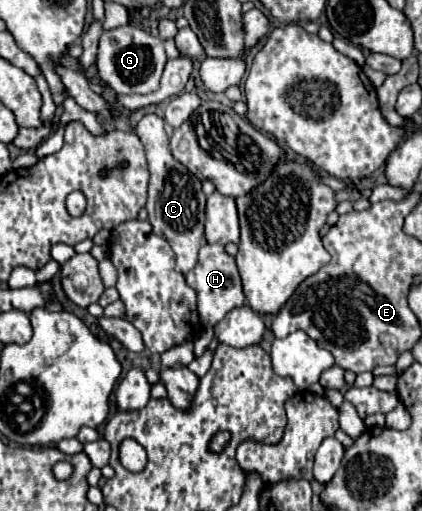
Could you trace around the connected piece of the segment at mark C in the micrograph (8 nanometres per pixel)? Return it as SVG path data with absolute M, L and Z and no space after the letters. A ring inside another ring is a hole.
M145 115L137 127L137 137L141 139L147 163L149 163L149 199L147 199L147 211L149 211L149 223L153 225L153 233L159 237L165 237L171 245L171 249L177 255L177 271L189 273L197 265L197 253L199 247L205 243L203 237L203 223L205 223L205 193L201 189L201 181L189 173L185 165L175 161L175 157L169 151L169 137L165 133L165 121L159 115Z

